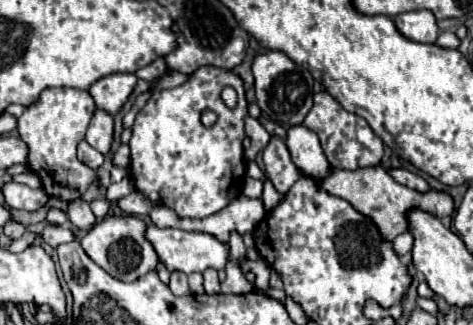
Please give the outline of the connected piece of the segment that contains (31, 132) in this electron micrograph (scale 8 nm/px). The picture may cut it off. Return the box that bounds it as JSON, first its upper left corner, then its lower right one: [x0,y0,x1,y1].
[17,88,95,202]

